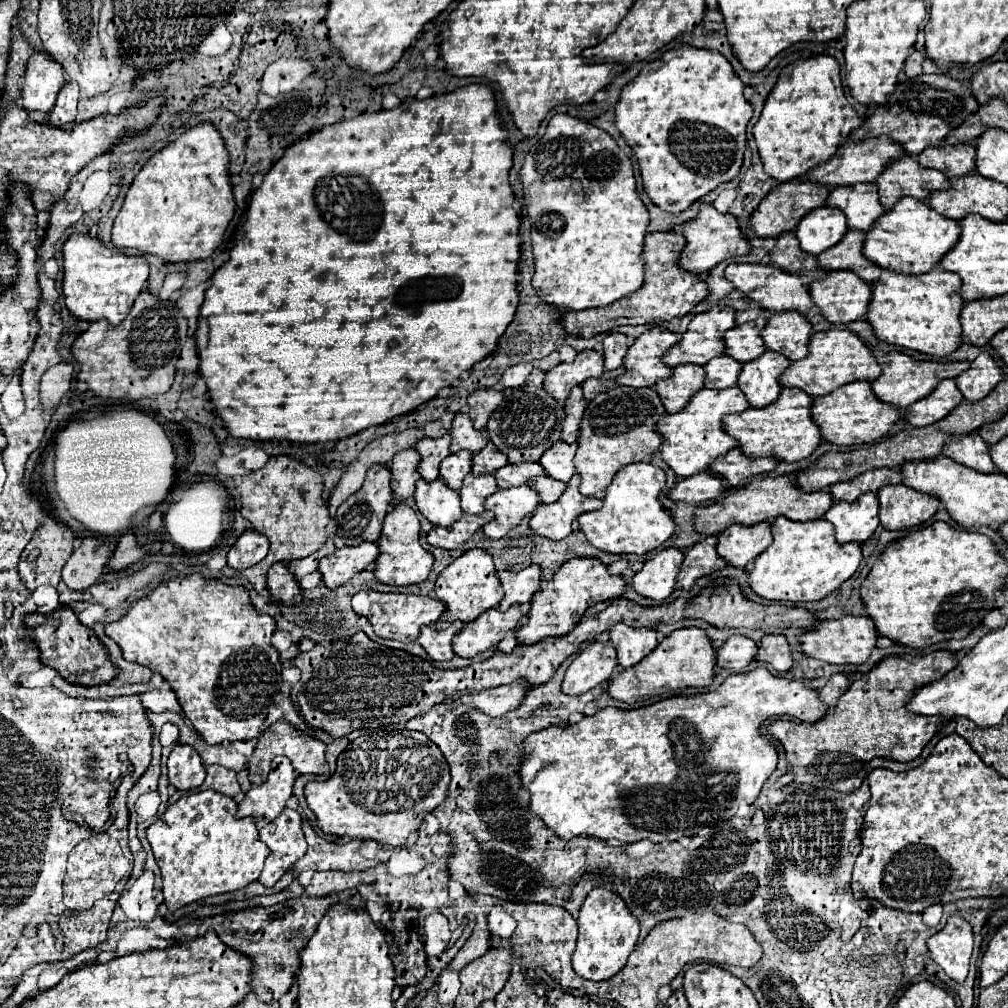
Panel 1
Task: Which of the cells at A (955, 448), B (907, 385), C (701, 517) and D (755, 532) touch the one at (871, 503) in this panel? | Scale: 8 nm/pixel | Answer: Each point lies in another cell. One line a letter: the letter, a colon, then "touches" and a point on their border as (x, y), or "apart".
A: apart
B: apart
C: touches (828, 509)
D: apart

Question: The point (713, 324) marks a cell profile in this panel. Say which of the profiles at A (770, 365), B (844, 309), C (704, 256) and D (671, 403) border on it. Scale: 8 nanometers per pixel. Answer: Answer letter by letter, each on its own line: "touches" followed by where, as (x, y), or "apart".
A: apart
B: apart
C: apart
D: touches (688, 363)

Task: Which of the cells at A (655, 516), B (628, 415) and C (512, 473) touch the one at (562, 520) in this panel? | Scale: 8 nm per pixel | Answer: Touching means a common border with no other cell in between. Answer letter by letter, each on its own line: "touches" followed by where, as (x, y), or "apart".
A: touches (589, 511)
B: touches (580, 492)
C: apart

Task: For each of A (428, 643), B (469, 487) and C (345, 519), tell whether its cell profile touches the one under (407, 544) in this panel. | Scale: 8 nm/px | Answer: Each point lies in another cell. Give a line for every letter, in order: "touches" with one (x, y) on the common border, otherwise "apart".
A: apart
B: apart
C: touches (383, 521)

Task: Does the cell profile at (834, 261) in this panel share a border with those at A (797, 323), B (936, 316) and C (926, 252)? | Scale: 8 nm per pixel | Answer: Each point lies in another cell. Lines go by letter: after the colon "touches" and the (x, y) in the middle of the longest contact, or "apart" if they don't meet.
A: apart
B: touches (879, 277)
C: touches (866, 256)

